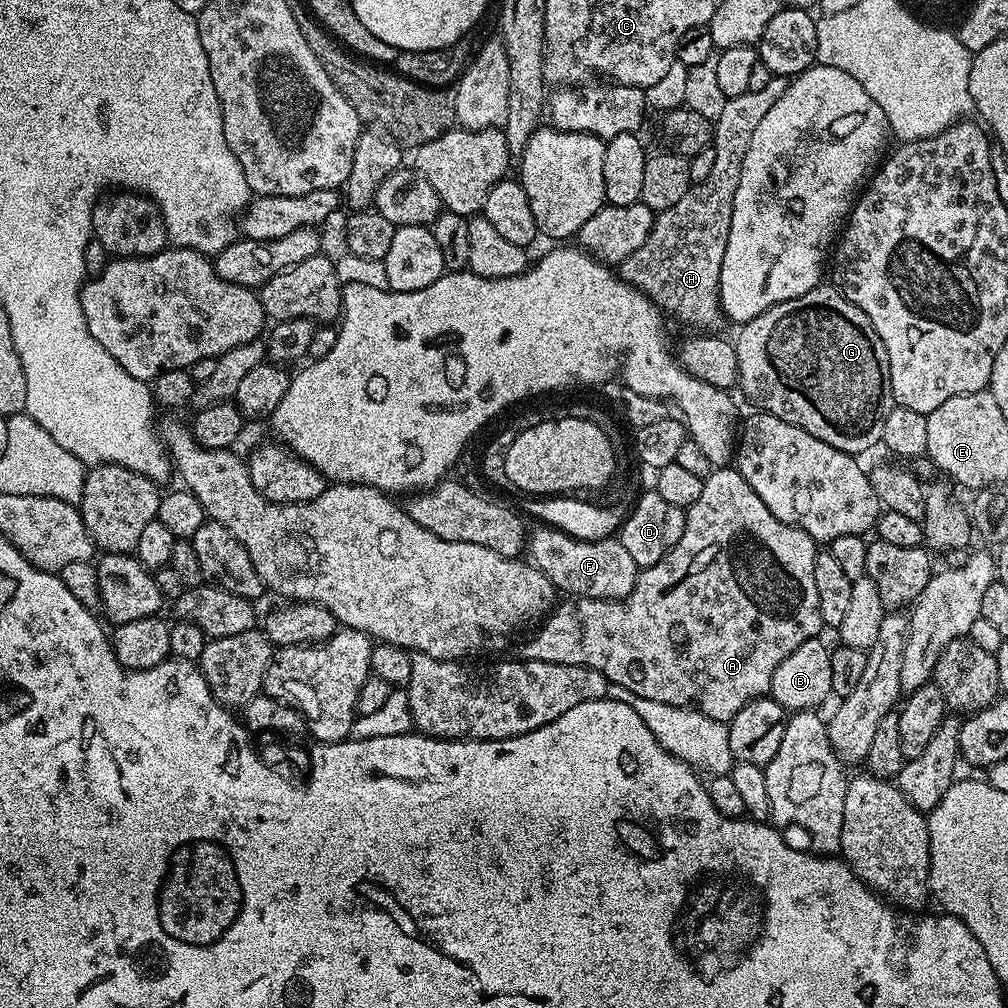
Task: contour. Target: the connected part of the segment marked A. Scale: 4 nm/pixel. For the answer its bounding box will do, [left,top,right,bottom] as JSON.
[519,467,825,721]

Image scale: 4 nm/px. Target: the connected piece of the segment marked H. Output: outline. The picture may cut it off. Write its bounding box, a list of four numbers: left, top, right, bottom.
[618,76,788,334]

